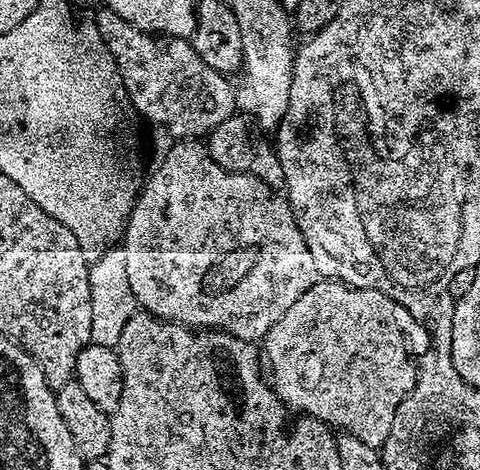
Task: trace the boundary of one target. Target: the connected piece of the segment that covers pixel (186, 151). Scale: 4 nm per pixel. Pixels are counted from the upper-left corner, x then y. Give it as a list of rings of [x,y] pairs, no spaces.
[[[176,140],[171,143],[168,151],[161,153],[158,160],[160,163],[153,168],[152,171],[147,171],[146,177],[143,179],[142,185],[136,196],[136,203],[132,206],[132,211],[128,217],[128,225],[124,227],[124,233],[122,235],[122,249],[124,251],[124,259],[126,260],[126,280],[128,281],[128,293],[134,299],[141,311],[150,313],[156,318],[164,318],[167,322],[180,322],[183,326],[191,326],[193,328],[207,328],[210,330],[221,330],[226,332],[230,336],[238,336],[242,340],[255,343],[257,340],[263,340],[266,336],[266,332],[272,326],[273,321],[279,318],[281,312],[287,308],[294,300],[298,300],[298,296],[302,296],[302,292],[306,292],[311,288],[315,282],[318,281],[318,275],[316,272],[316,265],[314,264],[314,254],[312,249],[306,244],[306,240],[302,236],[302,232],[298,228],[298,224],[294,220],[294,212],[290,208],[287,197],[281,191],[275,190],[270,184],[262,184],[262,180],[258,180],[254,176],[246,176],[242,172],[230,172],[226,168],[222,168],[215,162],[215,160],[208,155],[207,145],[200,140]]]

